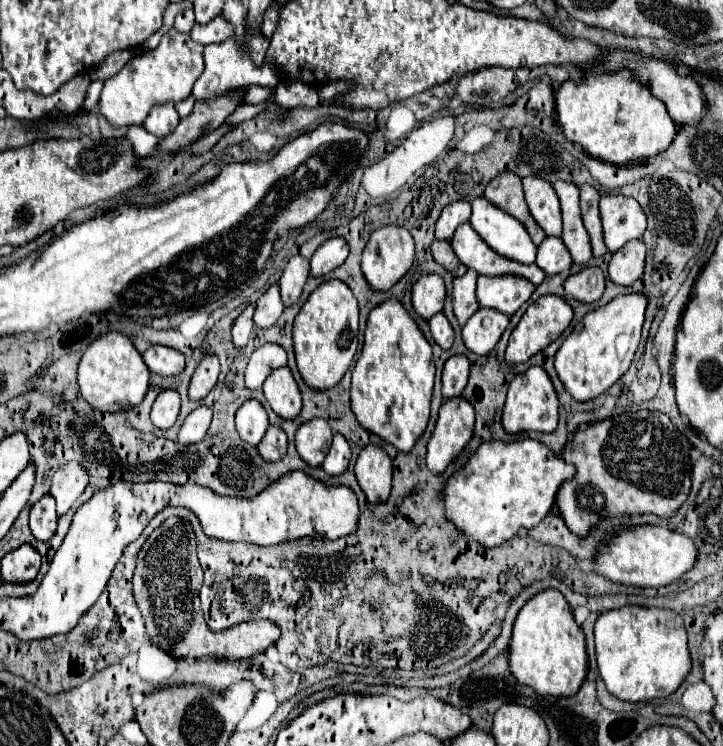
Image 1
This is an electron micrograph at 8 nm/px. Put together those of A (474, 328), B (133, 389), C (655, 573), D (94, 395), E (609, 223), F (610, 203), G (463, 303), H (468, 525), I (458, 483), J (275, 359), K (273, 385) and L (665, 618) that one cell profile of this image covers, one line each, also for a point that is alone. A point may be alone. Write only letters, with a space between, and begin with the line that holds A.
A
B D
C
E F
G
H I
J
K
L

